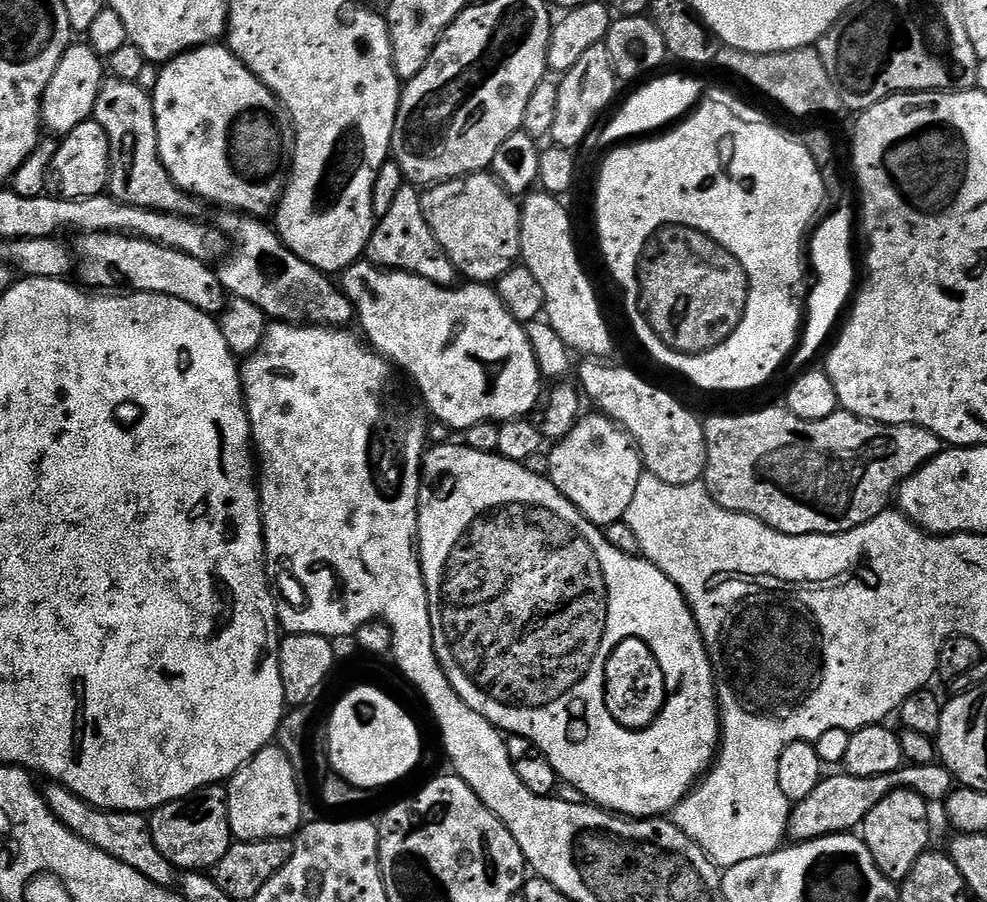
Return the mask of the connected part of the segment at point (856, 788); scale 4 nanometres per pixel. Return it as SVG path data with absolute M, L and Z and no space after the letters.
M939 762L902 766L897 772L874 778L839 775L825 775L820 785L810 790L810 794L806 794L806 798L795 801L788 818L787 831L787 835L793 841L817 840L823 836L834 836L838 832L851 833L859 829L863 825L866 814L870 814L870 810L874 810L874 806L878 806L878 802L882 802L886 794L899 788L909 788L911 792L917 792L929 802L935 802L935 800L943 802L948 799L954 787L951 774Z

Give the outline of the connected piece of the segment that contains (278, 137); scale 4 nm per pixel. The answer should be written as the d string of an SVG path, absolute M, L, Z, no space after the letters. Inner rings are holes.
M220 42L205 44L203 48L194 48L191 52L184 52L173 60L169 60L159 69L159 72L160 77L157 78L156 85L150 88L150 95L158 130L160 160L166 166L170 178L182 191L188 193L189 196L195 196L197 201L209 200L210 203L217 204L217 209L220 210L231 210L257 218L267 217L267 212L269 215L279 204L280 197L284 195L284 187L288 184L288 174L292 167L292 151L296 143L296 129L292 127L292 119L284 108L284 104L227 46Z

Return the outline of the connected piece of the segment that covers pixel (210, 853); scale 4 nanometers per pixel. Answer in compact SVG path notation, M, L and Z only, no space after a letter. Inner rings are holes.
M224 786L201 788L185 800L164 804L151 813L154 846L180 870L211 870L234 842L228 817L228 789Z

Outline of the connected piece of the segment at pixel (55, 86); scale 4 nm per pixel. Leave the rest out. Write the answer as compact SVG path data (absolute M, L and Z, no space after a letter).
M73 42L62 54L50 86L46 86L40 105L40 115L45 129L66 134L96 111L96 99L106 79L105 61L86 42Z

